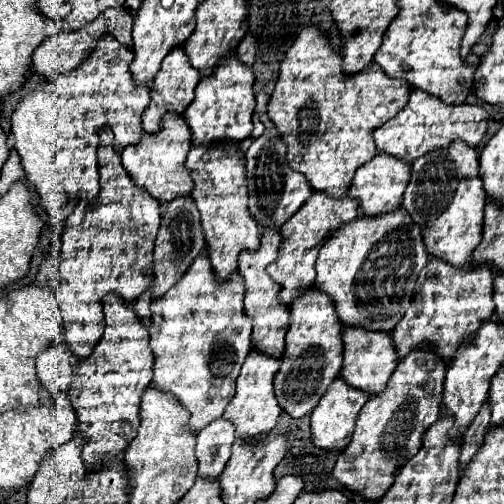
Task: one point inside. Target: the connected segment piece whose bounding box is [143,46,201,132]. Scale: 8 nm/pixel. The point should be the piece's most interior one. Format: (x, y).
(172, 90)

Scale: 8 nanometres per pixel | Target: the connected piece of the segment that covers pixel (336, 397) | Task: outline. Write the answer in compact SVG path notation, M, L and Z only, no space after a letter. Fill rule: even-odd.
M339 376L339 380L329 386L329 392L325 392L325 396L321 396L317 408L311 412L311 438L313 438L313 444L323 448L323 450L343 450L351 440L359 410L363 408L363 404L367 400L369 400L367 392L349 386L343 380L343 376Z

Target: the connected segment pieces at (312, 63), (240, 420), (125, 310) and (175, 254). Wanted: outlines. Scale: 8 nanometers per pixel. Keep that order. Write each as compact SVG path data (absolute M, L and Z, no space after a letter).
M307 24L301 28L297 40L293 40L289 46L289 52L285 52L285 60L281 60L279 78L267 106L267 116L279 128L287 144L287 162L291 168L305 174L313 190L327 192L333 198L343 198L355 170L377 154L377 146L373 144L373 130L393 118L407 104L411 92L405 80L385 76L385 72L381 72L375 62L357 74L345 74L341 64L343 58L337 50L333 50L331 38L323 36L317 24Z
M251 348L251 352L247 354L243 368L241 368L241 374L237 378L237 392L223 412L225 418L233 420L235 434L239 438L253 438L259 434L267 434L277 424L277 416L281 414L281 408L279 408L275 392L273 392L273 378L279 372L279 368L281 368L279 358L265 356L257 348Z
M115 292L105 296L105 332L93 354L79 358L63 344L49 344L37 356L37 378L51 392L65 392L77 414L79 432L89 438L83 446L83 462L87 470L97 470L101 458L119 456L137 434L139 402L143 390L153 380L153 352L149 348L147 326L133 310L133 302L123 300Z
M185 194L179 198L173 198L171 202L163 204L163 218L161 226L155 238L155 288L153 288L153 298L163 296L191 266L195 256L201 252L205 246L205 236L199 220L199 212L195 206L195 200Z

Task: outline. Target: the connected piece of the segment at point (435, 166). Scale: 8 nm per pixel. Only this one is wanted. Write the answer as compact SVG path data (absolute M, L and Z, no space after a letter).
M455 140L449 148L429 152L413 162L411 180L403 194L403 208L421 226L425 248L451 264L465 264L481 242L483 208L487 194L479 176L479 154L469 144Z

